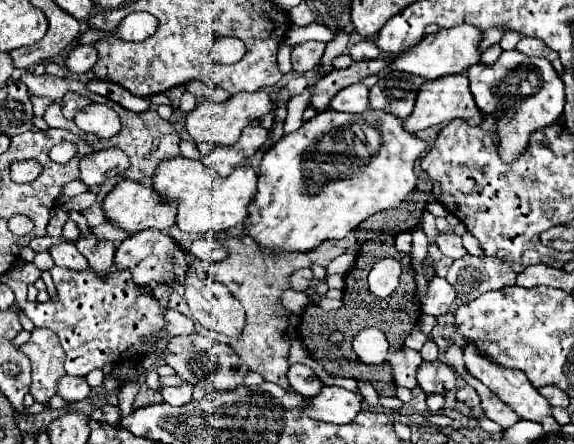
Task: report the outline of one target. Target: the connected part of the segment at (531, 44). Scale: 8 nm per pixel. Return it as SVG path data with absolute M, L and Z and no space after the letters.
M524 36L524 38L518 42L516 50L520 50L520 52L526 54L526 56L540 56L540 58L546 58L546 60L550 60L550 62L558 58L558 54L556 54L554 50L548 50L544 42L540 42L538 38L528 38L528 36Z

